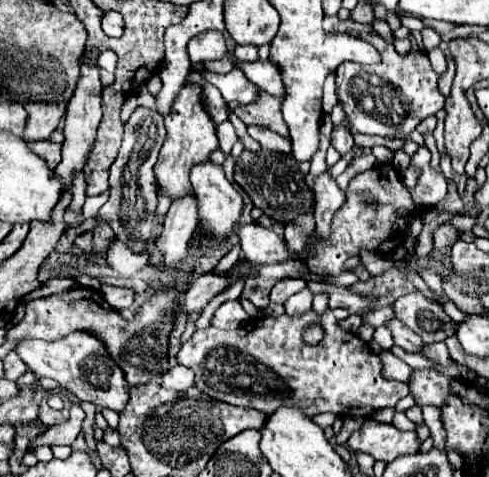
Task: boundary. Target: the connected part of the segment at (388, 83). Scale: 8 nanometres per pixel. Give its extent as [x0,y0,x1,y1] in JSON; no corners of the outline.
[324,16,444,154]

